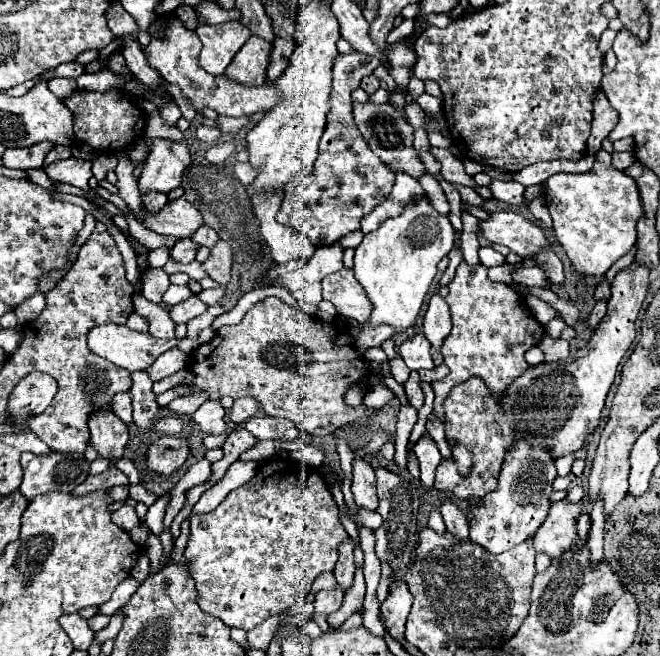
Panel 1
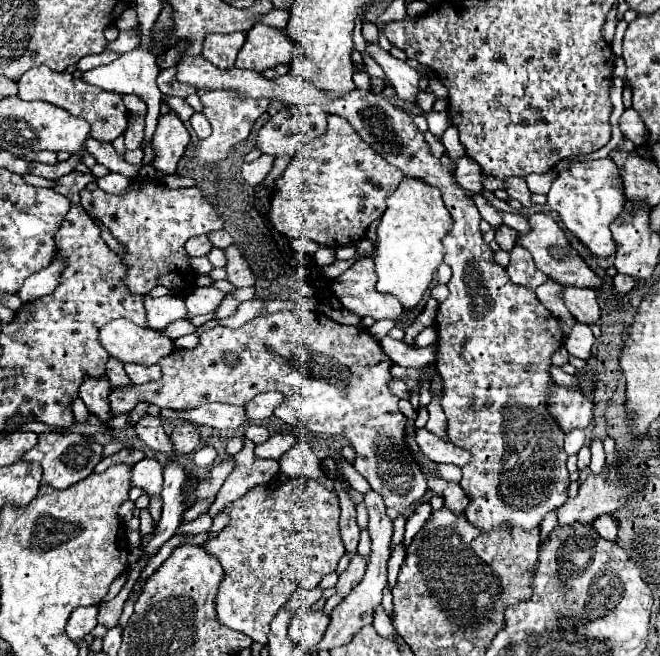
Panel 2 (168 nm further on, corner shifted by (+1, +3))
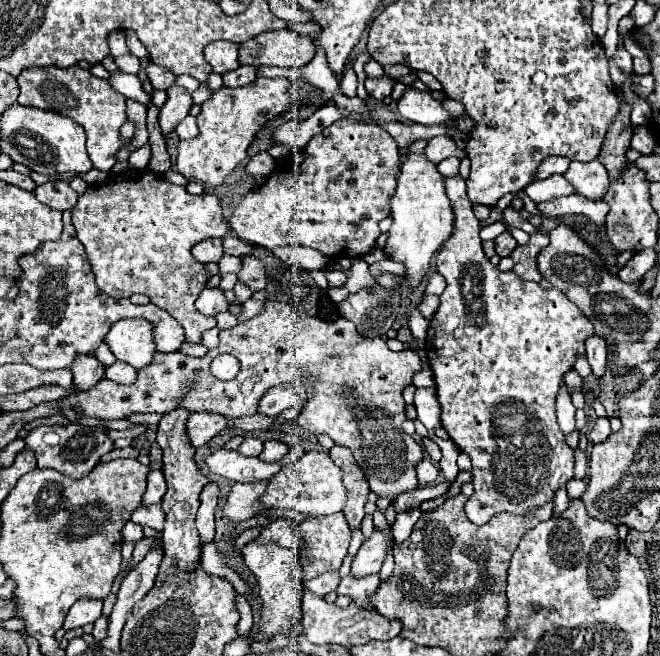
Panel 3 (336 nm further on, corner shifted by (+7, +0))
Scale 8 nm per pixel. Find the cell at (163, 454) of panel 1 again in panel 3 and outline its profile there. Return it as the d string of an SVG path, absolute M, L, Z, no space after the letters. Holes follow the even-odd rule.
M190 413L186 421L186 435L192 447L200 447L226 427L228 419L216 413Z

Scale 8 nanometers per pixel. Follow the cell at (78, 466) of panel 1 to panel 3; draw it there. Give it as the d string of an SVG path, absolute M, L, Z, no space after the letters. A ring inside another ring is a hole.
M70 423L68 427L38 427L28 433L24 439L26 447L36 455L40 469L56 469L70 479L80 479L88 475L100 461L104 453L112 449L112 439L102 431L94 431L92 427L80 427Z

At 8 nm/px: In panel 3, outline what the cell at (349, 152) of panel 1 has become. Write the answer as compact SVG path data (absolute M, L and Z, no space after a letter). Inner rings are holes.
M338 119L338 123L332 123L332 127L326 127L324 131L314 135L300 153L282 157L276 163L274 171L266 177L264 185L258 191L248 193L238 203L230 219L232 235L266 249L306 245L318 249L320 253L326 253L328 257L366 255L380 235L378 221L390 215L388 197L394 193L400 165L398 145L384 129L352 119Z

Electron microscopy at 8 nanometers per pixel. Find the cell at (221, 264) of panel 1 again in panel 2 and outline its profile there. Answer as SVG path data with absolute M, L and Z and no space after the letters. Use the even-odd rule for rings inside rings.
M236 246L226 248L226 270L228 270L228 282L232 282L236 288L244 288L244 286L254 286L256 284L256 276L250 270L248 262L244 260L242 252Z

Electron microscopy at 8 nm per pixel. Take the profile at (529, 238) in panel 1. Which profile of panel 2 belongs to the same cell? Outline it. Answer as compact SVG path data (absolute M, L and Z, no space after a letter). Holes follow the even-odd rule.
M532 214L530 216L530 224L532 230L526 236L518 236L518 242L530 250L536 266L546 272L550 278L554 278L556 282L564 284L564 286L574 286L574 288L590 288L590 290L598 290L602 286L602 278L596 276L592 272L592 268L584 262L584 258L570 246L566 234L562 232L562 228L558 226L558 222L548 216L548 214Z

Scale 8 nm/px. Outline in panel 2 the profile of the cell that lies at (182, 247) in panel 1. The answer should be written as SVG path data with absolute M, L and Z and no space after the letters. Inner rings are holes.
M194 236L186 242L186 252L190 256L206 256L212 250L212 242L208 240L208 236Z

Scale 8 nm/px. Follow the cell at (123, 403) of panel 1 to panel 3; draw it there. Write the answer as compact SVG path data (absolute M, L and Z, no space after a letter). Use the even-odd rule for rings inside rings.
M102 343L102 345L94 351L94 357L96 357L104 367L110 367L110 365L116 361L116 357L112 355L112 351L108 349L108 345L106 345L106 343Z

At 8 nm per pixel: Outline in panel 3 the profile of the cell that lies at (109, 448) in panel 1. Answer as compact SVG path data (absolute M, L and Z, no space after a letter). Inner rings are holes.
M78 355L70 369L74 375L74 387L78 391L88 391L96 387L96 383L104 377L104 371L106 371L102 363L96 363L94 355Z

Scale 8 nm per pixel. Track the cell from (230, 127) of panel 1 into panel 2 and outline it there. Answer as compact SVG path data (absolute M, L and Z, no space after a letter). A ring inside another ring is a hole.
M210 90L204 96L200 96L200 102L204 106L202 112L212 126L212 134L206 140L198 142L192 160L198 166L214 166L214 164L226 160L230 156L232 148L248 138L254 122L260 118L260 114L266 112L270 98L256 98L254 100L254 98L244 98L244 96L240 96L238 92L232 92L232 90Z

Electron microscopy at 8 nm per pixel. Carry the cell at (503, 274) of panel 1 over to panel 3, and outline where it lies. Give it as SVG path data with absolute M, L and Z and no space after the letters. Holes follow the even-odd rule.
M540 231L532 233L530 235L530 241L526 245L518 245L514 251L512 251L512 261L514 261L514 273L520 277L520 279L528 279L528 281L540 281L542 275L538 273L536 269L536 255L540 253L540 247L544 247L548 243L548 237Z

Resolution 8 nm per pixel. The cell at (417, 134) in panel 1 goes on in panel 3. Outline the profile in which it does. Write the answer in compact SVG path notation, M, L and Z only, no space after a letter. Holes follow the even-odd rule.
M443 135L430 138L425 153L435 164L448 157L467 158L466 152L459 149L451 137Z

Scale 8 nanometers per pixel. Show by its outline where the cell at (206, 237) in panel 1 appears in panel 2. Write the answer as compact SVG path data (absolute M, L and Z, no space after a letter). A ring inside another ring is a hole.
M218 230L218 232L212 232L210 234L210 242L216 246L216 248L228 248L234 244L232 236L226 232L226 230Z

